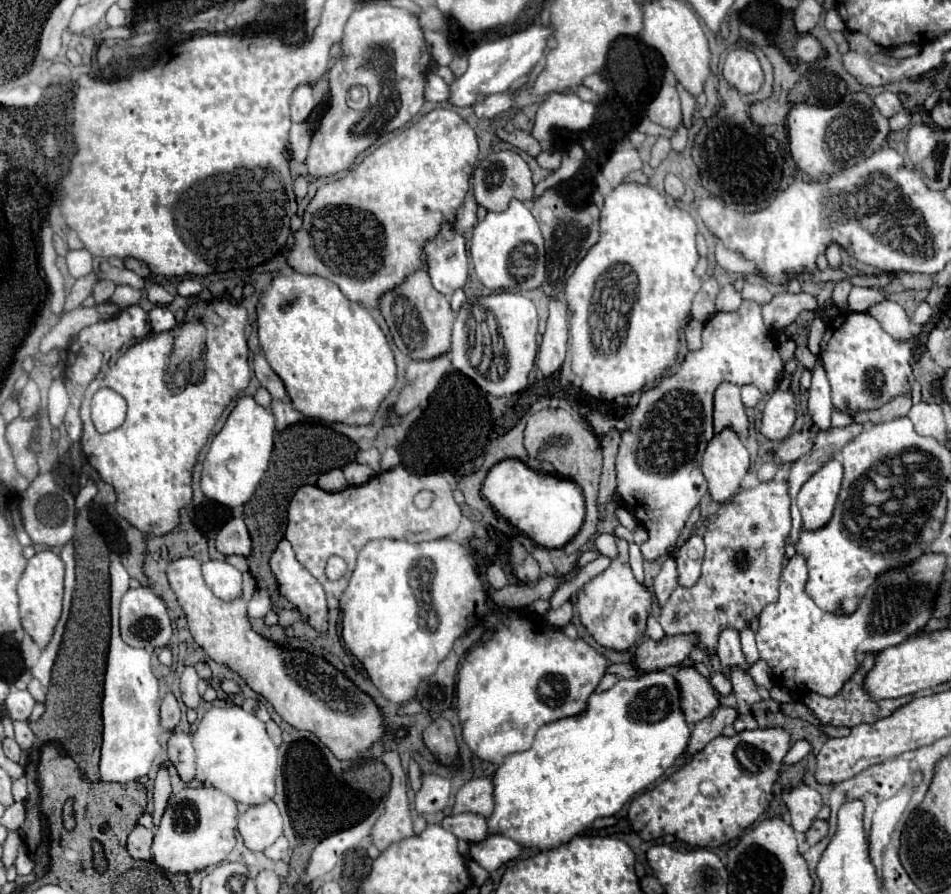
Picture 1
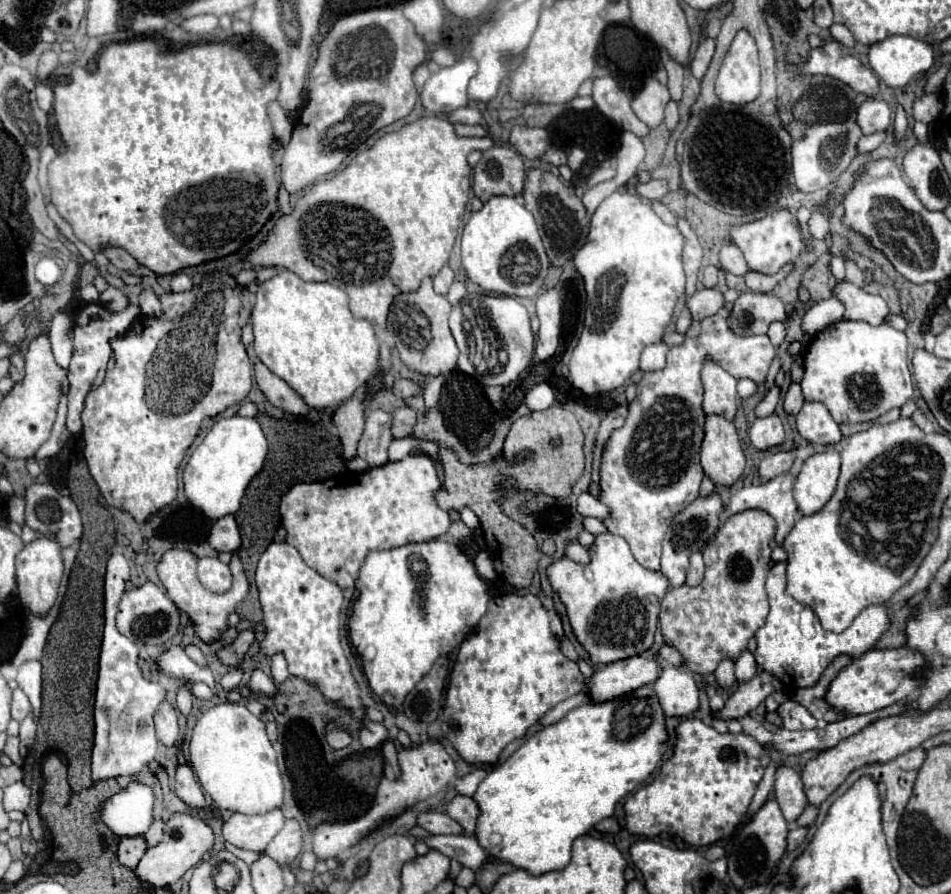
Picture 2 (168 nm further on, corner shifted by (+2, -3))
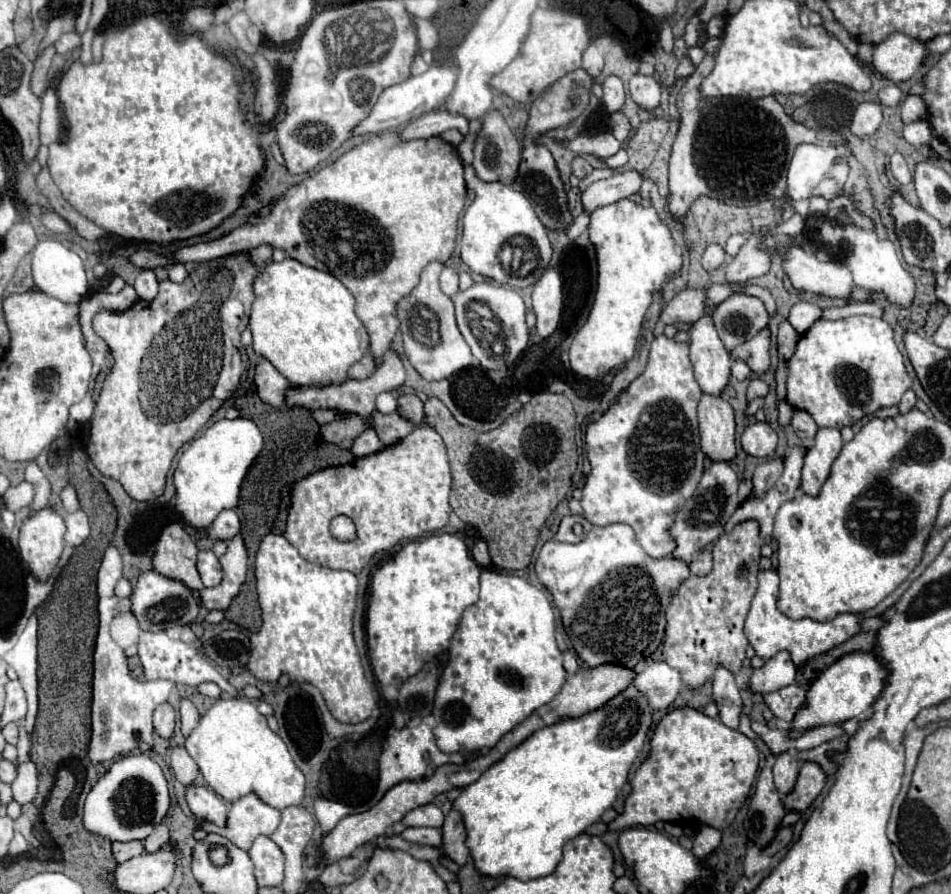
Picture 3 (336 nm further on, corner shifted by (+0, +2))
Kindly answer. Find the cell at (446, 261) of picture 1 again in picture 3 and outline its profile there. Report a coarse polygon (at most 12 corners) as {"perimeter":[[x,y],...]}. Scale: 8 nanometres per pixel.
{"perimeter":[[453,268],[441,272],[441,290],[453,296],[459,290],[459,278]]}

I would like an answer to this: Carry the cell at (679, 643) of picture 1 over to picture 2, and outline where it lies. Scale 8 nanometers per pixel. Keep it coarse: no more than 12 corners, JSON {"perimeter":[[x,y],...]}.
{"perimeter":[[635,655],[597,669],[593,701],[615,699],[657,681],[655,655]]}

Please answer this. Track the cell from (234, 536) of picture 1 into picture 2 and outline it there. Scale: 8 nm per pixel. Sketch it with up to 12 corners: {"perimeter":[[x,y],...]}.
{"perimeter":[[233,515],[215,521],[209,545],[235,553],[241,535]]}

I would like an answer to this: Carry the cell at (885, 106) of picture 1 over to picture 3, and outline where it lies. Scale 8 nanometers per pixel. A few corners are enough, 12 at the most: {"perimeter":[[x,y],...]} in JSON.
{"perimeter":[[859,104],[851,134],[873,134],[883,120],[881,104]]}

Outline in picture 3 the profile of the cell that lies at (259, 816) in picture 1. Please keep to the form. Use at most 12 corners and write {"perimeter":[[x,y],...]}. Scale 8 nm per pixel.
{"perimeter":[[257,794],[231,806],[219,828],[241,850],[259,834],[273,834],[279,810]]}

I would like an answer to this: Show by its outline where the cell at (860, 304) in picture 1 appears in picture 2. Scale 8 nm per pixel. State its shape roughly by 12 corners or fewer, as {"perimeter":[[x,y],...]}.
{"perimeter":[[837,297],[815,303],[803,317],[803,329],[817,335],[843,319]]}

